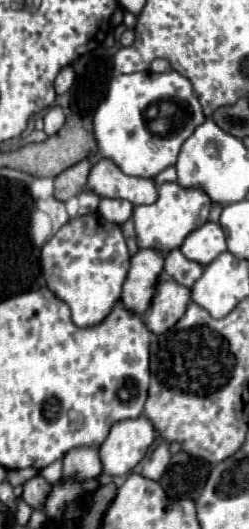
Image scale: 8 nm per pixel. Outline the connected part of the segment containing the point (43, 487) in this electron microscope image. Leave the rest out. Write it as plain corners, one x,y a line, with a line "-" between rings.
34,476
24,484
22,500
34,510
44,510
44,502
50,492
52,492
52,484
48,484
42,476

